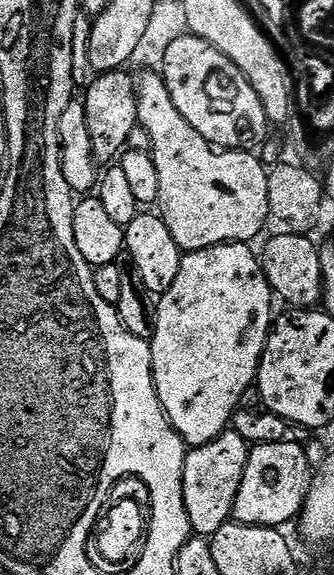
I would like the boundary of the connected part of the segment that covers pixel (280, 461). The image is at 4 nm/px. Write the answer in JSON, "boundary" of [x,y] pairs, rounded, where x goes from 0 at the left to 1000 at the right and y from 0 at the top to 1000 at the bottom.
{"boundary":[[[856,765],[749,777],[740,817],[728,817],[728,838],[716,838],[716,859],[704,859],[695,903],[707,910],[841,918],[898,899],[940,824],[913,777],[910,770]]]}

